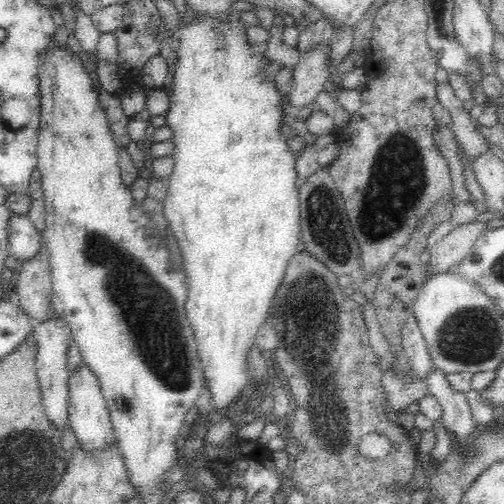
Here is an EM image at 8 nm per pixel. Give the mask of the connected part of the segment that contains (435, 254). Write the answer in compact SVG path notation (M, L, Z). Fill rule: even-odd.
M482 221L458 225L449 235L430 247L428 271L436 275L452 270L452 267L462 262L476 239L486 230L486 223Z

